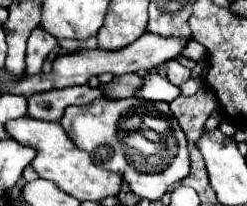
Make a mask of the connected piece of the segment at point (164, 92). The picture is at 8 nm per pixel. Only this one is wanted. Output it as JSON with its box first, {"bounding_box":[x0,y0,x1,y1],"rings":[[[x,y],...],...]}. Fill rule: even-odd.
{"bounding_box":[136,73,180,103],"rings":[[[148,73],[144,77],[144,87],[136,91],[136,97],[148,99],[148,101],[166,101],[166,103],[174,101],[178,95],[180,95],[180,89],[158,73]]]}

